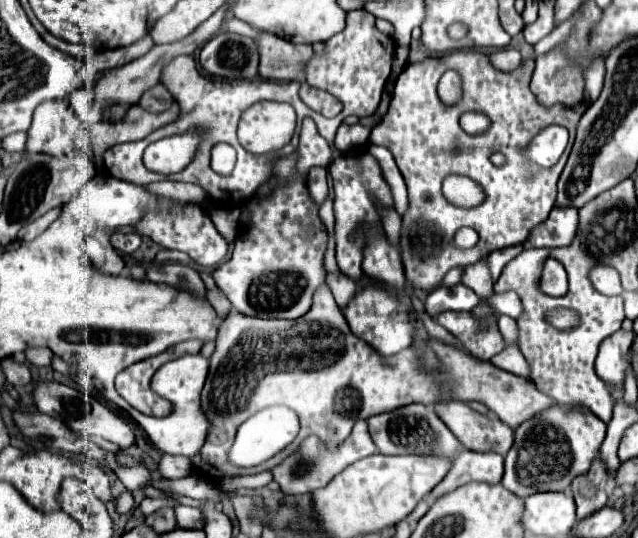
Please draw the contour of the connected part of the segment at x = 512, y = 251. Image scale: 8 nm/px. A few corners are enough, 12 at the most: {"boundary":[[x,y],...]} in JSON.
{"boundary":[[508,246],[488,256],[492,280],[504,266],[522,252],[523,246]]}

